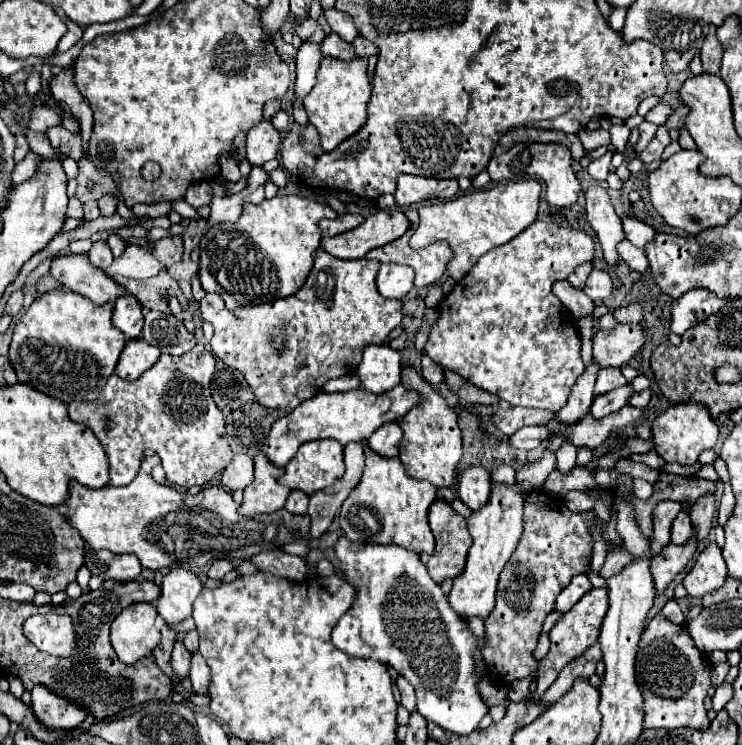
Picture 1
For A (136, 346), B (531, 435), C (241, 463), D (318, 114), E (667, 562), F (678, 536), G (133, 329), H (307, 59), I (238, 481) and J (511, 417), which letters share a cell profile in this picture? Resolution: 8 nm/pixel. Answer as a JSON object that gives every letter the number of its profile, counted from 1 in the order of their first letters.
{"A":1,"B":2,"C":3,"D":4,"E":5,"F":6,"G":7,"H":8,"I":3,"J":9}

